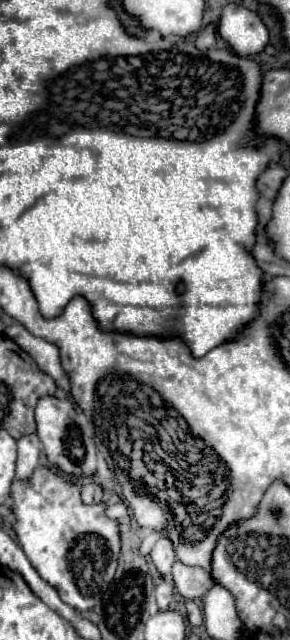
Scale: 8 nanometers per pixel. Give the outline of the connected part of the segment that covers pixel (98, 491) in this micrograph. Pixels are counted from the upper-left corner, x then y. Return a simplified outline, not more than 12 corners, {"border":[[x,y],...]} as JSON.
{"border":[[81,483],[83,503],[98,502],[103,498],[103,487]]}

